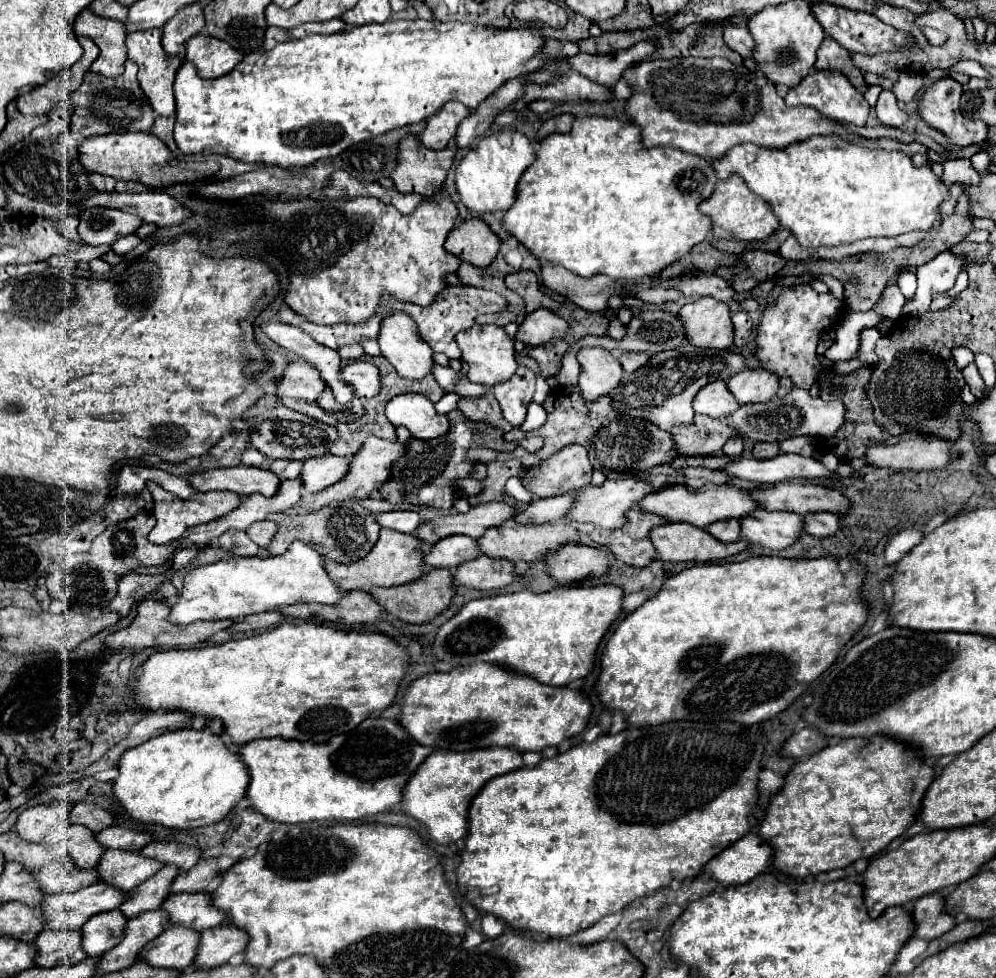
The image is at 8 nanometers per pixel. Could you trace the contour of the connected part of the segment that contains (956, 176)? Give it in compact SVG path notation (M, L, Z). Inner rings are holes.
M961 158L961 160L945 160L943 162L943 182L945 186L951 186L953 182L963 182L967 186L975 186L979 184L979 172L971 166L969 158Z

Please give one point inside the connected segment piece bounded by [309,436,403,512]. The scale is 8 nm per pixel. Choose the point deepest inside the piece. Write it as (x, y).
(369, 466)

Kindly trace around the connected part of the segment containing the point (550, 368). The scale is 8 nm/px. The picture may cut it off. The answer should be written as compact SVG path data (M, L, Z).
M551 340L543 346L525 346L521 354L535 358L543 378L547 378L547 376L555 376L561 370L561 358L565 350L567 350L567 344L563 344L563 340Z

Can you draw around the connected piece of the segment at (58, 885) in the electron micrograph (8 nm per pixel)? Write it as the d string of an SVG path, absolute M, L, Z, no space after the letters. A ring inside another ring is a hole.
M49 862L35 876L37 876L41 890L45 894L77 892L79 888L85 888L85 886L99 882L99 872L95 868L81 870L69 862L67 862L67 866L61 862Z

